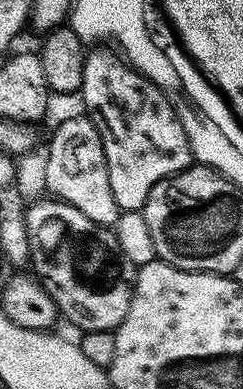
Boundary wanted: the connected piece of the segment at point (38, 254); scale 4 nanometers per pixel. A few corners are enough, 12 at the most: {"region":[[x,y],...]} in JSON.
{"region":[[26,207],[32,267],[79,332],[117,331],[136,268],[113,230]]}

